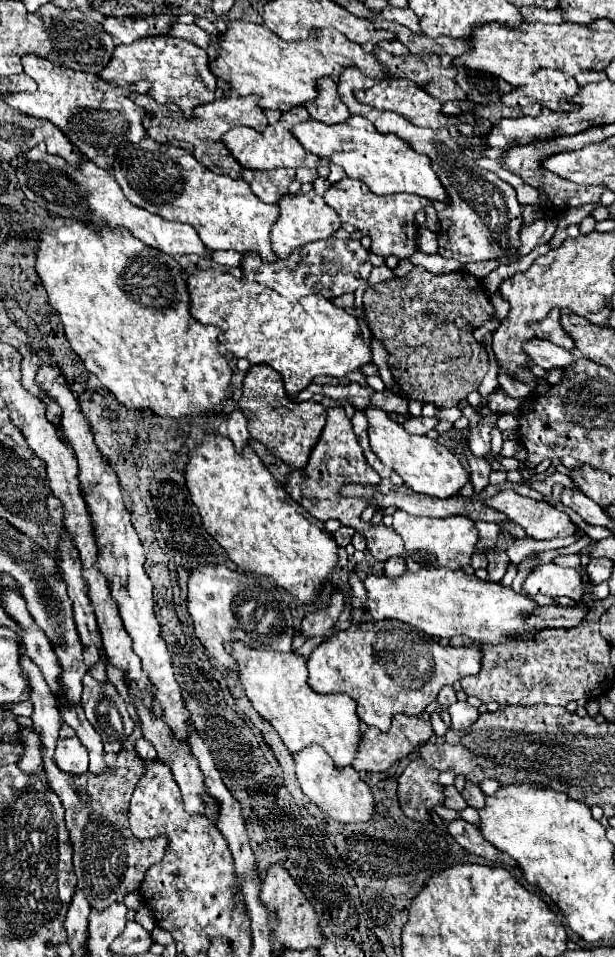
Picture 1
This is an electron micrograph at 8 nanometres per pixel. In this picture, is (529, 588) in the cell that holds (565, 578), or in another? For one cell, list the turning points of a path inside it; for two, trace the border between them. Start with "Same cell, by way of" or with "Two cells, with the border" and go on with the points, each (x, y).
Same cell, by way of (557, 577)

